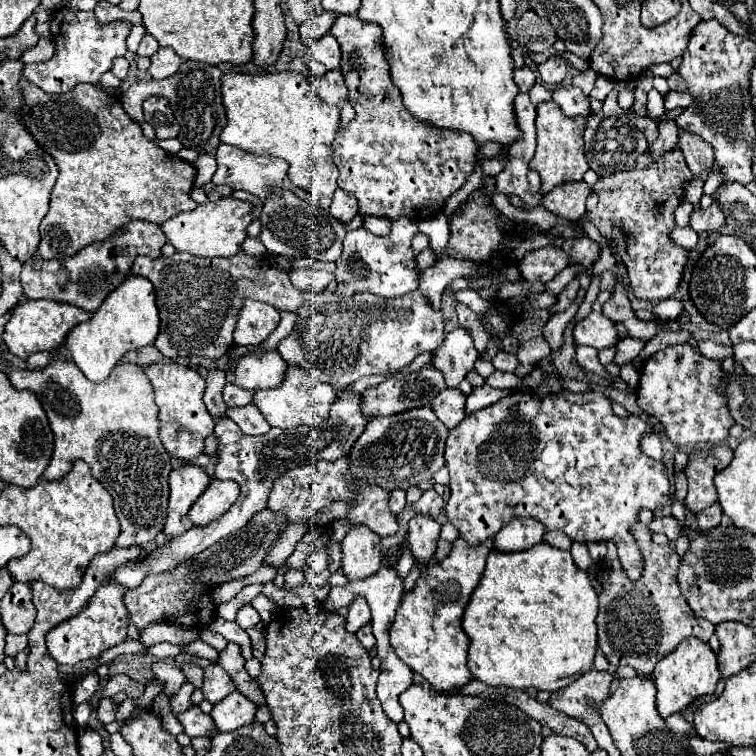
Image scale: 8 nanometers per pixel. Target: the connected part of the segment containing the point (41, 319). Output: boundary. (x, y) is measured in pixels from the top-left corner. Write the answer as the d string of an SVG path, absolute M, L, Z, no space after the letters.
M26 300L26 302L18 302L16 308L12 310L12 318L6 324L4 330L4 344L8 346L8 350L12 354L16 354L18 358L26 360L32 352L40 352L40 350L54 350L58 348L66 334L70 332L70 328L74 328L76 324L88 320L90 314L86 310L74 308L70 304L62 304L62 302L54 302L54 300Z

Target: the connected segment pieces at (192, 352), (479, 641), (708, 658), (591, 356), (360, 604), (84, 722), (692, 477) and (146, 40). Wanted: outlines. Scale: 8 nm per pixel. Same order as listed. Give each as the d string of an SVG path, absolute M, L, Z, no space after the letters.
M188 252L158 258L136 256L130 272L154 284L162 322L154 346L166 358L220 358L232 344L232 332L244 298L272 304L282 312L298 312L304 300L310 298L310 294L294 288L288 272L274 268L266 256L248 256L244 252L232 258L198 258Z
M544 542L522 552L498 552L492 548L484 574L470 596L462 618L462 628L470 638L468 670L476 680L488 686L536 686L548 692L564 688L570 684L566 678L584 674L592 668L596 654L596 610L598 594L586 572L576 568L568 550L560 550Z
M686 638L682 640L676 650L666 654L658 666L654 668L654 684L656 684L656 706L662 718L684 710L692 700L704 694L712 694L716 690L716 684L720 680L720 670L716 662L716 654L710 648L708 642L698 638Z
M578 346L576 348L576 362L586 368L586 370L592 370L596 374L602 376L602 372L606 372L606 368L598 362L598 350L590 348L590 346Z
M356 596L352 600L352 604L348 606L348 616L346 616L346 630L348 632L356 632L360 626L364 626L366 622L370 622L370 608L366 598Z
M88 702L74 705L72 713L74 721L79 727L87 727L92 712L93 708L88 704Z
M726 444L712 446L710 450L698 448L690 452L690 460L686 466L688 480L686 508L690 508L694 514L712 506L718 500L712 478L730 464L732 454L734 452Z
M144 34L140 48L138 48L138 54L140 56L152 56L156 50L158 50L158 42L154 42L154 38L150 38L150 34Z

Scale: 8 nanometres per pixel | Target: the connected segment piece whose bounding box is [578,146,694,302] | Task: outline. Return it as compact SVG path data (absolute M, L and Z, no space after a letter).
M678 146L658 156L644 152L638 156L632 170L598 178L594 186L594 192L600 198L596 216L586 212L578 220L578 224L588 220L600 230L608 248L612 248L616 258L620 258L620 262L626 266L628 286L636 298L656 302L678 292L690 250L672 242L670 232L676 228L674 212L682 204L686 186L692 178L694 176L690 174Z

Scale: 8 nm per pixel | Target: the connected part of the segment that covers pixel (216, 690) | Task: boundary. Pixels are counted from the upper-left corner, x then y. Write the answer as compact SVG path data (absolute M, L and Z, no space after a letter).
M214 662L204 668L204 682L202 682L204 700L208 700L210 704L216 704L234 690L236 686L232 678L226 674L226 670L222 670L220 664Z

